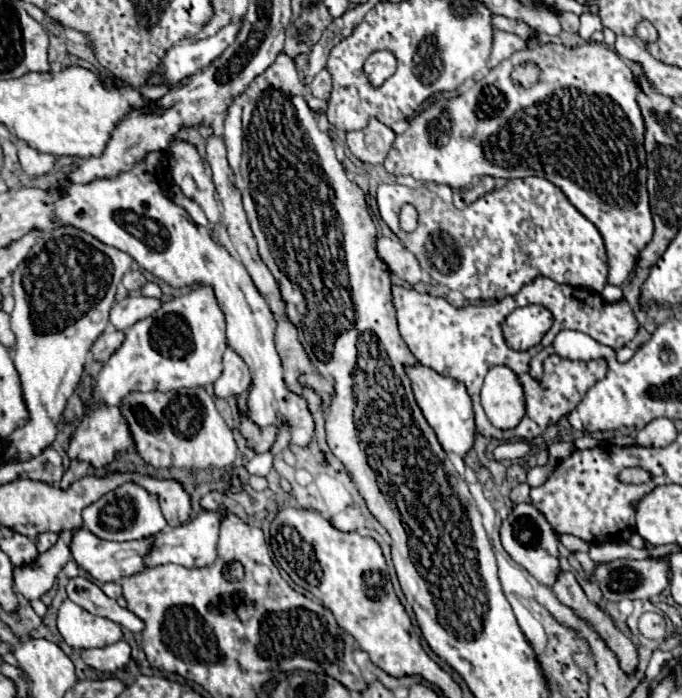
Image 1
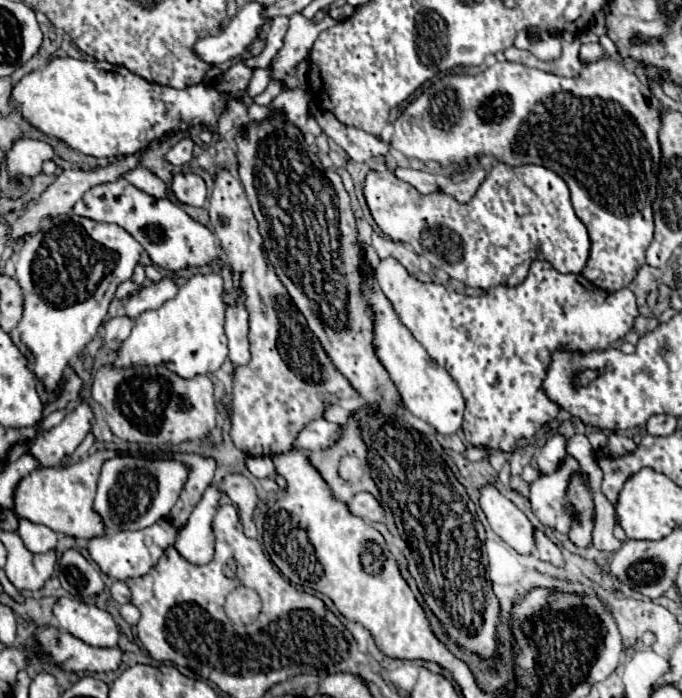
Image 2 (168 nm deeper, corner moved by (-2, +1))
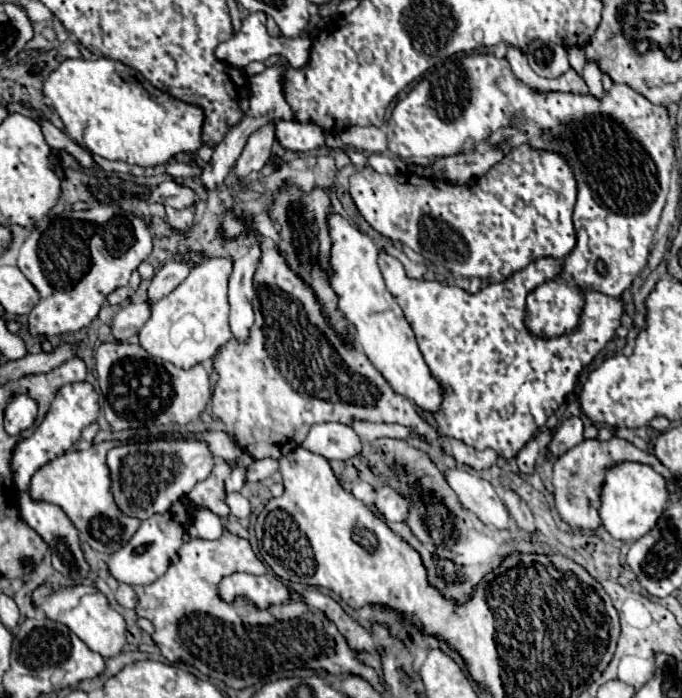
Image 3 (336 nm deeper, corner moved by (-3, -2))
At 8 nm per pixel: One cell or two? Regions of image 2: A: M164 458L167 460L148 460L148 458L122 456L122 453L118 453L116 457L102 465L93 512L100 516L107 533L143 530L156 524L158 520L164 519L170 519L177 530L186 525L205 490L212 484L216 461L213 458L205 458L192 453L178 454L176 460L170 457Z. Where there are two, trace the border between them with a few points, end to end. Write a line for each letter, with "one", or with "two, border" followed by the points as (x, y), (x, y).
A: two, border (175, 460), (188, 469), (188, 474), (177, 500), (170, 509), (170, 518)

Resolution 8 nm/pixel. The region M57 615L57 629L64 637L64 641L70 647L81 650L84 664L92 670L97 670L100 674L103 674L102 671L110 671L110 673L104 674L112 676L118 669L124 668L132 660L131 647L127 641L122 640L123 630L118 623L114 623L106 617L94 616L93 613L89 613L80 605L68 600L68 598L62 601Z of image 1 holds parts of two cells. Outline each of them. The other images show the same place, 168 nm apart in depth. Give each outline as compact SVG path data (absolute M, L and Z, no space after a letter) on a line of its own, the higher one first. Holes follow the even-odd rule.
M68 598L62 601L57 615L58 631L74 649L102 648L123 639L123 630L118 623L94 616Z
M121 640L102 648L83 649L81 657L84 664L92 670L97 670L100 674L103 674L102 671L110 671L110 673L104 674L112 676L118 669L124 668L132 660L130 648L127 641Z

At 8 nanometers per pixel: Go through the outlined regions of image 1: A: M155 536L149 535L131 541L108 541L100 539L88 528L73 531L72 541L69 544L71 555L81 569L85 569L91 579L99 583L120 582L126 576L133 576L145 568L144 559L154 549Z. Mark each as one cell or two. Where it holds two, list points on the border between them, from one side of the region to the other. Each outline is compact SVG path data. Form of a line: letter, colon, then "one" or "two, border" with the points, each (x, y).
A: one

